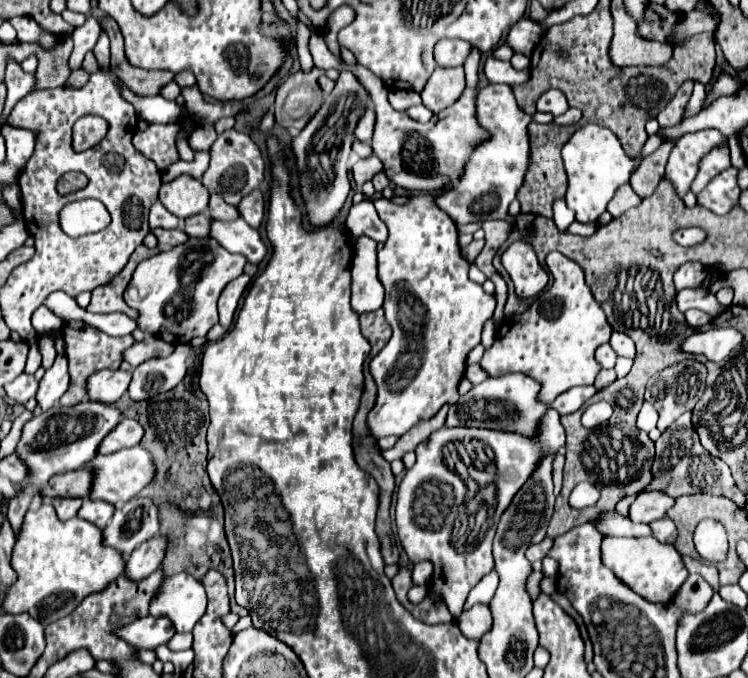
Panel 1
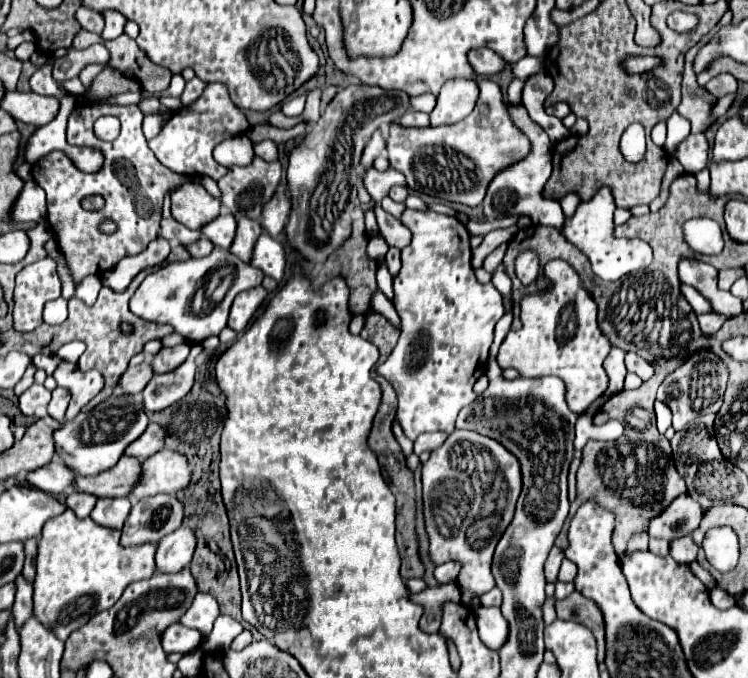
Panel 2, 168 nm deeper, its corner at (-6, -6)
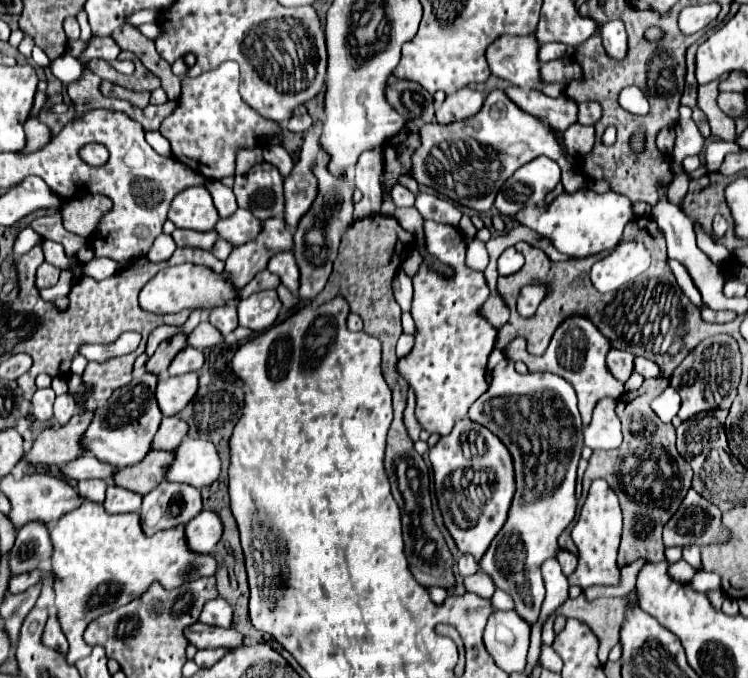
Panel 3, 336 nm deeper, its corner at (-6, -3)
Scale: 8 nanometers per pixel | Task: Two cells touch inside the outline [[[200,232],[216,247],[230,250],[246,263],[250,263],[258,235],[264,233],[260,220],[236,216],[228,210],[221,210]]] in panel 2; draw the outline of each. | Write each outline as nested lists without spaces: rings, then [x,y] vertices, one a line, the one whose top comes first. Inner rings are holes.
[[[221,210],[219,216],[205,225],[200,232],[209,238],[209,241],[213,242],[216,247],[227,250],[233,245],[237,223],[238,216],[234,215],[231,211]]]
[[[238,216],[236,236],[228,250],[243,262],[250,263],[254,243],[257,242],[258,235],[263,233],[260,220]]]

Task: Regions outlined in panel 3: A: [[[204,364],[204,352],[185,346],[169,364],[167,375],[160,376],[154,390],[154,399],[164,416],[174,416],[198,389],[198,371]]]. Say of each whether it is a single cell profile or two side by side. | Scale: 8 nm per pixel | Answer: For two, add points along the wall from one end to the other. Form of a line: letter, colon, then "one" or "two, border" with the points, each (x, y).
A: two, border (197, 372), (190, 370), (182, 374), (167, 375)

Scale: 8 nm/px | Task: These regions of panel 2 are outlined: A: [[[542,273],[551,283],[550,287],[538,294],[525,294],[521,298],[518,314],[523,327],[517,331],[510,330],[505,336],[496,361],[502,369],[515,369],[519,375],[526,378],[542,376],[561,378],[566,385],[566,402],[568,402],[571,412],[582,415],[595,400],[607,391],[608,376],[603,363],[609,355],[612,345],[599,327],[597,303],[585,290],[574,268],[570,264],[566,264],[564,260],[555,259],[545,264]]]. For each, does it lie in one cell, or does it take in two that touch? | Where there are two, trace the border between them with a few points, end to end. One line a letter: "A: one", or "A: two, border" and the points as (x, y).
A: one

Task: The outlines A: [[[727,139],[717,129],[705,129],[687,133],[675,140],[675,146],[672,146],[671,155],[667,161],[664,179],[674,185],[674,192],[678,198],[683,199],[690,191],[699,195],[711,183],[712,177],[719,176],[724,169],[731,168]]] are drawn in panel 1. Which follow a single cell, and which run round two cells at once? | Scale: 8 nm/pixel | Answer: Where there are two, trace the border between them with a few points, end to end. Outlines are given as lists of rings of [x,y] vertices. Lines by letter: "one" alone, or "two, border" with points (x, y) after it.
A: two, border (726, 145), (718, 144), (699, 161), (699, 169), (690, 186), (690, 190)

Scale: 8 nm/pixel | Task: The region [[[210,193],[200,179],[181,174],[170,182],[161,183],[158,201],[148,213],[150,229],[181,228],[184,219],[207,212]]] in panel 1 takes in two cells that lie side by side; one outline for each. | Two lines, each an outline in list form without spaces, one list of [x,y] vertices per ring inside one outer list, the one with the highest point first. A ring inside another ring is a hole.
[[[181,174],[170,182],[161,183],[158,190],[158,201],[182,220],[207,212],[209,197],[210,193],[200,179],[189,174]]]
[[[156,201],[151,205],[151,209],[148,213],[148,221],[150,229],[155,228],[166,228],[166,229],[176,229],[181,228],[183,220],[177,218],[163,207],[160,201]]]

